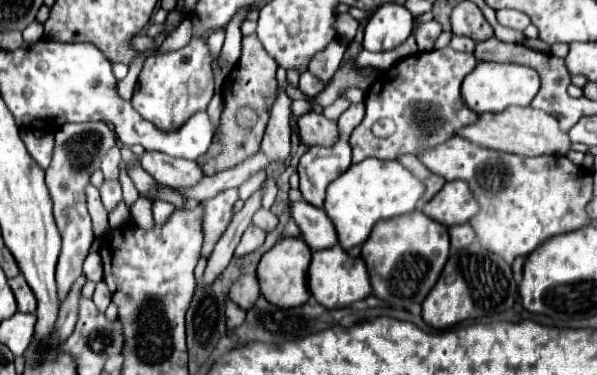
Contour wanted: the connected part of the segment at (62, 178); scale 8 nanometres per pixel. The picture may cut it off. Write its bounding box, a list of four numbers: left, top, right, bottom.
[46,122,116,298]

